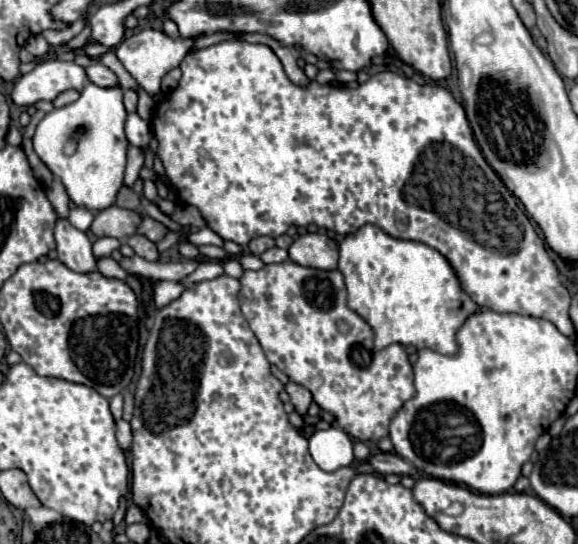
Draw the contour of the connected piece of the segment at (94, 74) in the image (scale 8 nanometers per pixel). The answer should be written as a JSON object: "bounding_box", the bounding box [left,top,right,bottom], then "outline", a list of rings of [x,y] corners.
{"bounding_box":[87,64,119,88],"outline":[[[93,64],[93,66],[89,66],[89,68],[87,68],[87,76],[89,76],[89,80],[91,80],[93,84],[103,86],[103,88],[107,88],[107,86],[119,86],[119,80],[117,80],[115,72],[111,72],[111,70],[109,70],[107,66],[103,66],[103,64]]]}

